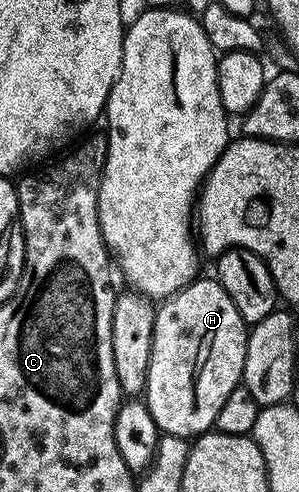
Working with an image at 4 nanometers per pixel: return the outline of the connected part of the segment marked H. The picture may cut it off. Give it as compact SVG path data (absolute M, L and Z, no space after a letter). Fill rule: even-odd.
M213 277L194 279L183 290L164 300L156 308L156 312L155 333L151 341L151 365L147 365L143 402L149 408L158 432L192 440L198 435L204 435L216 424L219 409L223 409L223 401L231 397L234 389L242 386L249 327L239 309L235 309L235 301L231 301L223 285Z

